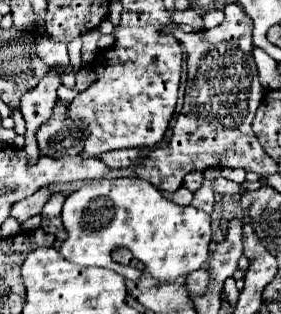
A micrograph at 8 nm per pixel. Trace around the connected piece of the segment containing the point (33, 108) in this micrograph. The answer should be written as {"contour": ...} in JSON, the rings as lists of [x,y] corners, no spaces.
{"contour":[[[49,72],[39,84],[37,88],[29,90],[27,94],[23,94],[21,98],[21,114],[25,118],[27,124],[27,134],[25,134],[25,148],[23,152],[29,156],[29,162],[33,164],[39,150],[37,150],[37,142],[35,142],[35,132],[39,130],[41,124],[47,122],[47,118],[51,118],[53,106],[57,104],[57,88],[61,86],[59,74],[57,72]]]}

